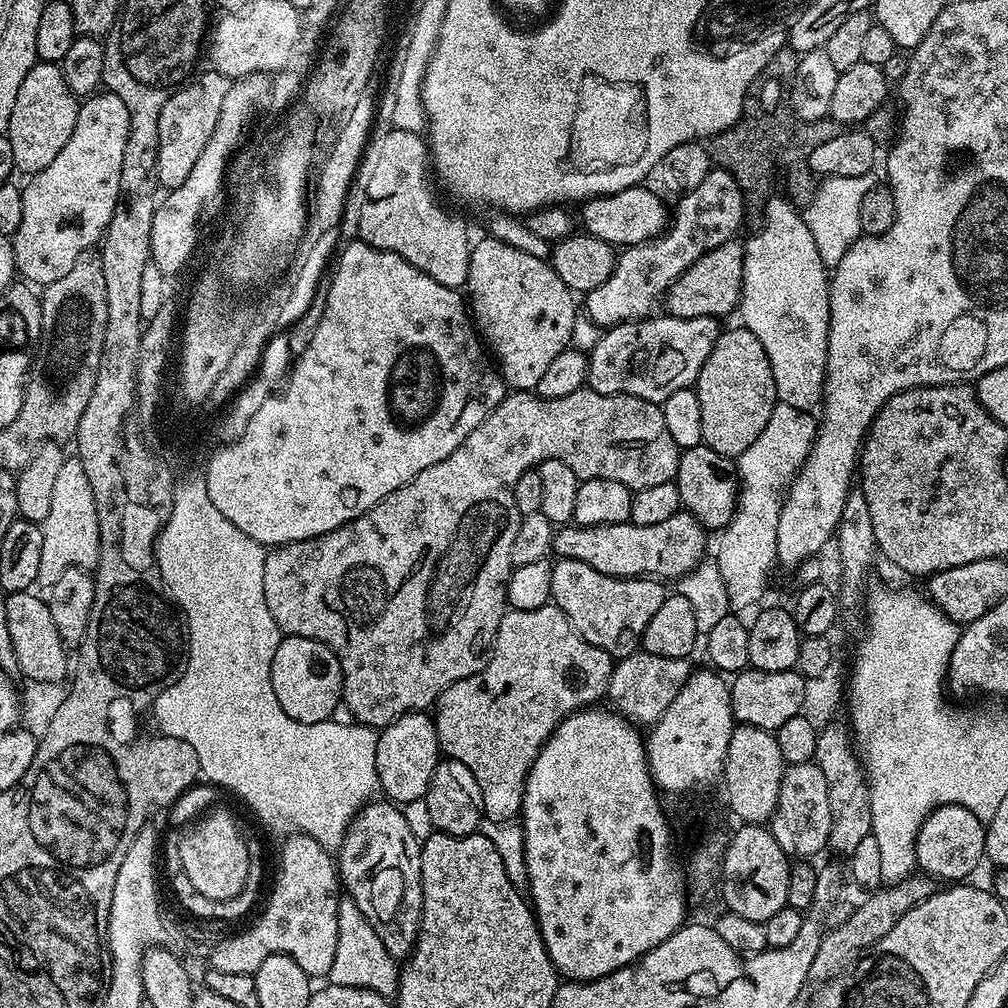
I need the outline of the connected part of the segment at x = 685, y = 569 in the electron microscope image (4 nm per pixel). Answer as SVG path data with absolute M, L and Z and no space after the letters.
M681 510L654 526L634 523L599 524L598 526L564 526L553 535L552 552L560 558L574 558L594 566L602 574L659 578L676 582L705 559L706 529L691 512Z

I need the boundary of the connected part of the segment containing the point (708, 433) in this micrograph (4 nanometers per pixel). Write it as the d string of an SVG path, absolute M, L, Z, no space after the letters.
M732 328L721 331L718 342L714 342L714 350L710 350L710 358L702 366L695 382L698 406L702 406L702 441L718 454L729 458L738 458L746 450L750 450L754 438L766 430L766 422L770 422L770 414L777 406L774 374L770 366L770 358L766 358L766 350L756 335L747 328Z

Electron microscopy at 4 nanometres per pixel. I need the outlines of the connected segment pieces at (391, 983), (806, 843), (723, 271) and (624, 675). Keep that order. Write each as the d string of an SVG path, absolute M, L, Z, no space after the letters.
M347 898L341 899L338 910L338 950L334 950L334 966L330 966L327 979L338 986L354 986L374 990L378 994L395 997L398 987L398 962L382 946L382 938L366 922L366 914Z
M789 764L785 767L778 806L770 827L774 842L782 846L789 858L812 858L808 856L816 856L823 848L829 847L828 839L832 833L830 786L826 786L826 774L822 774L819 764Z
M733 238L702 254L678 279L669 284L662 296L663 311L678 318L725 318L737 311L744 291L744 244Z
M643 650L632 652L629 656L615 661L612 677L608 683L607 699L612 699L615 711L628 717L637 725L655 725L660 716L678 698L678 690L686 686L686 682L694 671L693 661L688 658L662 658L658 654L650 654Z

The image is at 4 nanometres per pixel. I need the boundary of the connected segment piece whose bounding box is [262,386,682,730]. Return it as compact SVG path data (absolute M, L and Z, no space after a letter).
M587 386L579 388L574 394L566 394L563 398L550 398L533 394L528 390L516 390L505 395L500 404L491 412L465 440L455 448L442 462L434 462L434 466L426 466L422 474L418 474L410 482L406 482L398 490L386 494L382 502L374 505L369 512L363 512L358 518L330 530L326 534L310 540L295 540L292 544L273 547L264 557L264 573L262 586L266 594L266 606L280 627L284 636L301 636L327 644L332 653L340 660L340 669L344 672L343 703L352 711L355 723L364 724L368 728L383 730L398 717L407 712L428 710L435 705L437 698L451 684L475 672L484 669L486 653L491 649L496 632L506 611L508 603L508 579L514 567L510 558L510 546L514 546L514 534L517 521L496 520L496 516L517 515L514 502L514 482L522 478L526 471L535 469L543 460L561 460L574 470L581 482L586 480L613 480L622 482L622 486L633 492L646 490L646 486L662 486L671 484L676 479L681 448L670 438L670 430L666 430L666 418L663 407L651 404L649 400L623 396L622 394L598 394Z

